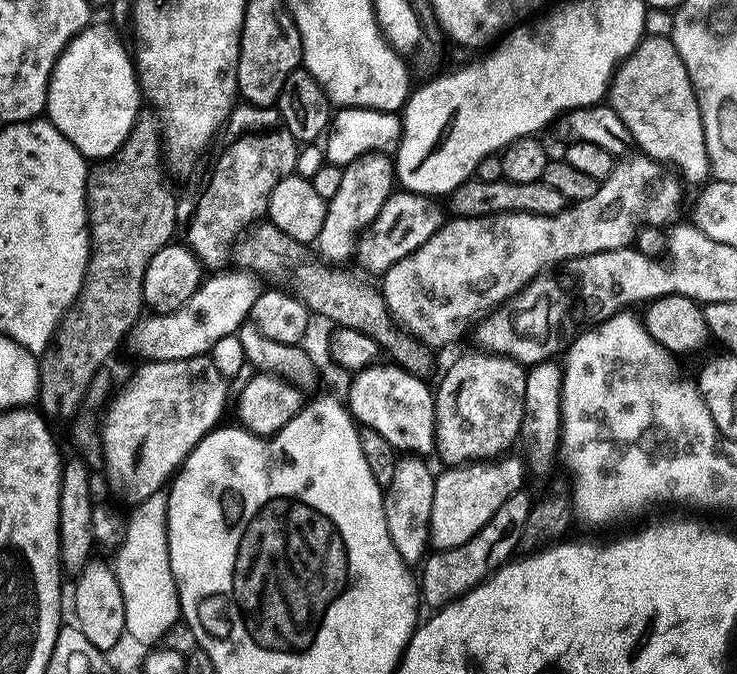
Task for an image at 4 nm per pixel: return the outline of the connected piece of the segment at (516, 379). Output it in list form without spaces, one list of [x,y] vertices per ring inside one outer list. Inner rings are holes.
[[[475,350],[460,356],[444,372],[440,385],[435,385],[436,401],[436,446],[435,455],[440,455],[445,465],[455,466],[473,460],[487,460],[507,453],[521,435],[524,426],[524,399],[526,398],[525,365],[511,360],[506,355],[487,350]]]

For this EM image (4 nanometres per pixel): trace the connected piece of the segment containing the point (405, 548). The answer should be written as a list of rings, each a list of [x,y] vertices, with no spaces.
[[[420,458],[397,459],[394,478],[383,489],[386,526],[390,530],[394,550],[398,550],[401,559],[409,566],[419,565],[430,548],[428,527],[430,510],[434,506],[436,476],[424,463]]]

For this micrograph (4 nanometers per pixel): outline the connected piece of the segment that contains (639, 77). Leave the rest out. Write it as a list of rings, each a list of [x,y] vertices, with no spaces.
[[[649,35],[641,39],[612,78],[610,107],[622,118],[626,130],[630,130],[635,147],[649,160],[661,165],[673,164],[697,186],[709,179],[708,151],[696,92],[671,39]]]

